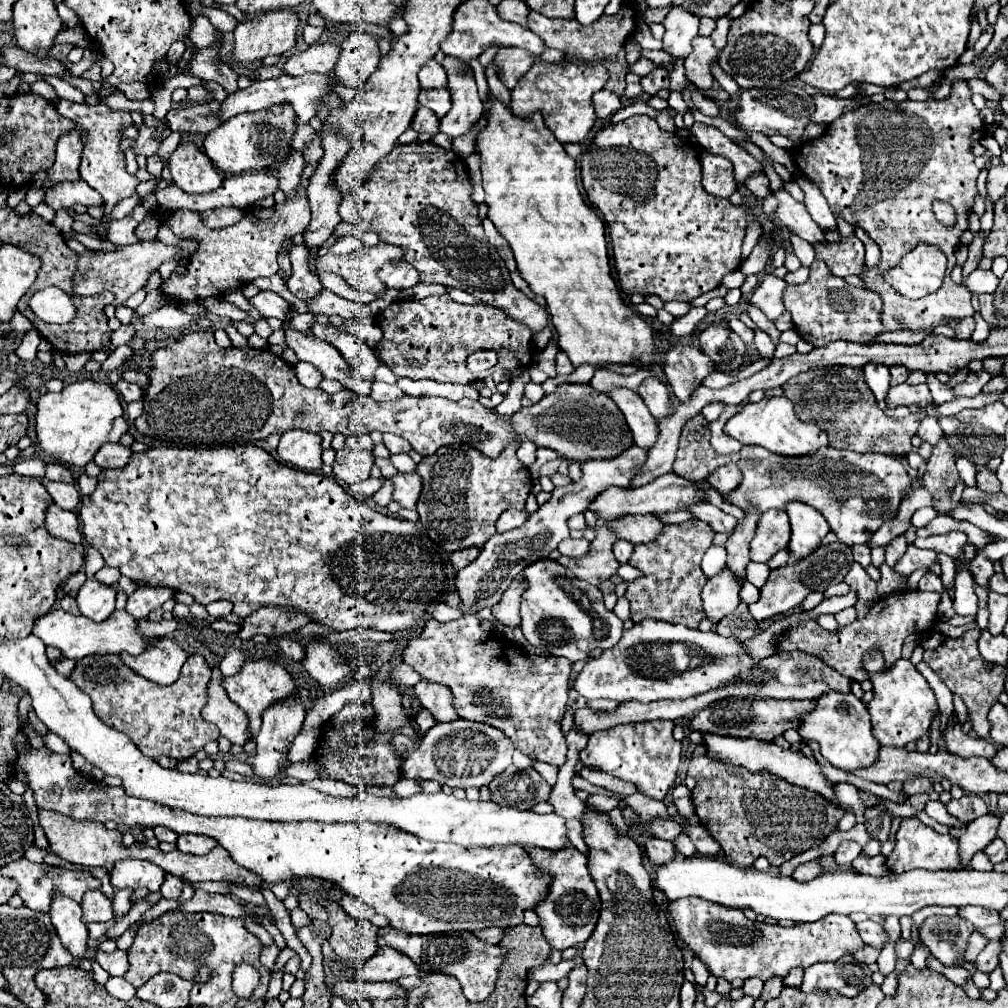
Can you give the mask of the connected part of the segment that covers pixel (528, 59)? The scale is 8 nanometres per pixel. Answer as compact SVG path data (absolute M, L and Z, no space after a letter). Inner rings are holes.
M500 47L494 57L494 65L500 65L500 81L508 89L514 89L518 79L532 67L532 55L524 49Z

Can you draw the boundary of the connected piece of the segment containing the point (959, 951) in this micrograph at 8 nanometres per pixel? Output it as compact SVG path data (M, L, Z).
M934 915L924 921L920 927L920 939L930 949L930 953L948 967L962 965L970 973L976 973L974 963L964 961L968 947L968 935L974 931L974 925L962 917L944 917Z

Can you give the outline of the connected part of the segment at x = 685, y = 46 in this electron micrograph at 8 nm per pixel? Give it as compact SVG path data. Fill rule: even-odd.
M674 5L670 7L670 13L662 25L666 27L662 39L664 51L668 51L672 57L688 57L692 51L690 41L698 35L698 17L692 17L692 13Z

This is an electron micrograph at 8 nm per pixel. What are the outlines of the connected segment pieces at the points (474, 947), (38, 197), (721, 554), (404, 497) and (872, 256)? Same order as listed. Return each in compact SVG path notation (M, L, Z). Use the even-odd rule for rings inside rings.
M382 927L378 933L378 945L392 947L404 955L408 955L420 969L420 975L428 973L444 973L452 975L460 981L464 995L468 1001L486 1001L498 979L500 965L508 953L502 945L492 945L488 941L478 939L472 931L452 931L452 933L438 933L438 935L410 935L404 931L396 931L390 927Z
M30 185L30 187L28 187L28 191L26 191L26 199L24 199L24 201L26 201L30 207L36 207L36 205L42 202L44 198L45 192L42 191L41 188L35 188Z
M712 545L702 557L702 571L706 577L716 577L726 567L726 549Z
M398 473L392 477L394 481L394 501L398 501L406 509L416 509L416 503L422 493L422 481L418 473Z
M853 225L855 235L861 239L865 247L865 265L868 269L874 269L878 267L878 261L880 261L880 249L878 245L868 236L868 234L860 229L857 225Z

